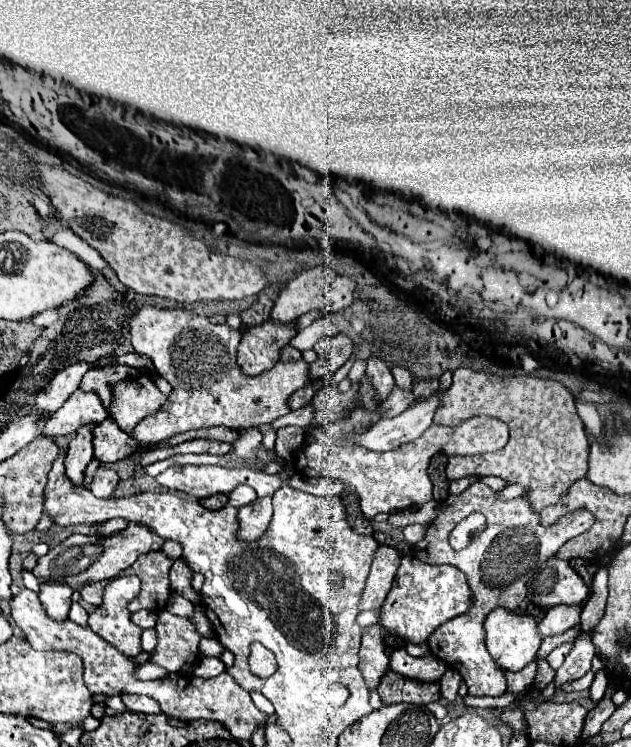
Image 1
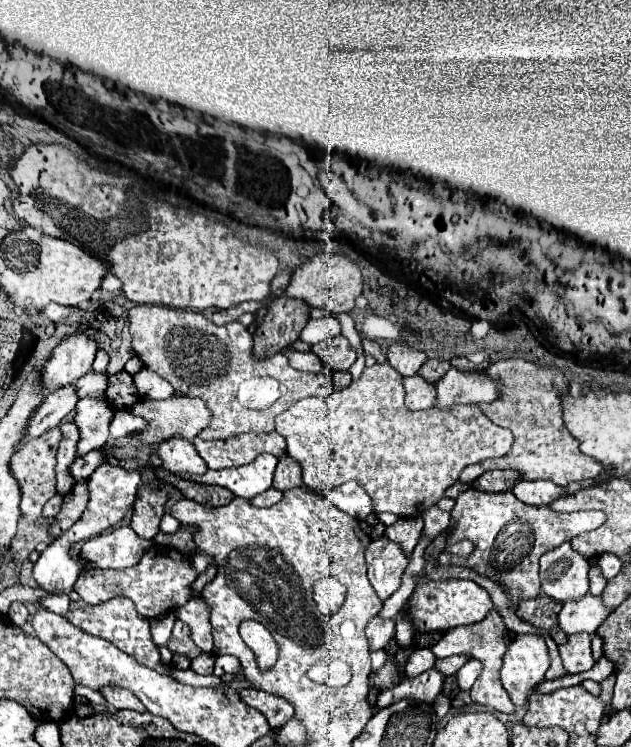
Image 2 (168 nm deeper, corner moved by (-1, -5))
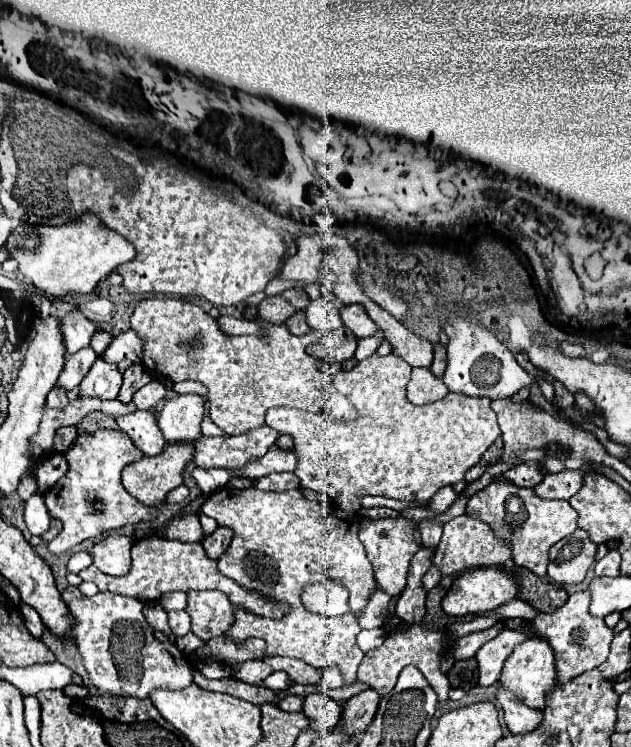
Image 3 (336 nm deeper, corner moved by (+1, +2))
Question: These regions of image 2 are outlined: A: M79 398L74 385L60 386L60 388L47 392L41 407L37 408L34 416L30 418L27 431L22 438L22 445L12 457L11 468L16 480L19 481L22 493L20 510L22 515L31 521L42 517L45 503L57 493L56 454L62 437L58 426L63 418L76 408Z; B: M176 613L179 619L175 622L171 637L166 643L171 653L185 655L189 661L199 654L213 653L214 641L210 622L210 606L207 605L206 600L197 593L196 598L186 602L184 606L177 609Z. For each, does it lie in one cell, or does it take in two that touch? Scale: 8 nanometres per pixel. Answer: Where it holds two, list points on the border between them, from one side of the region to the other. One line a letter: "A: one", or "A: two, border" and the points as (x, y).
A: two, border (57, 426), (50, 427), (22, 444)
B: two, border (179, 619), (189, 628), (192, 641), (202, 652)

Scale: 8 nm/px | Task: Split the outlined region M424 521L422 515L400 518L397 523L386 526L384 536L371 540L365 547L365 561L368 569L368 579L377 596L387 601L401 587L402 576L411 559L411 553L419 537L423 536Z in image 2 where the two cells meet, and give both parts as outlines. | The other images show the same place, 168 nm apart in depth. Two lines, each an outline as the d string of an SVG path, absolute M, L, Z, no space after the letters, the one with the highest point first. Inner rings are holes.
M422 515L406 518L399 517L397 523L386 526L384 536L399 544L407 559L411 559L413 548L419 542L419 537L423 536L423 529L424 521Z
M385 536L371 540L364 555L369 582L377 596L387 601L401 587L409 559L399 544Z

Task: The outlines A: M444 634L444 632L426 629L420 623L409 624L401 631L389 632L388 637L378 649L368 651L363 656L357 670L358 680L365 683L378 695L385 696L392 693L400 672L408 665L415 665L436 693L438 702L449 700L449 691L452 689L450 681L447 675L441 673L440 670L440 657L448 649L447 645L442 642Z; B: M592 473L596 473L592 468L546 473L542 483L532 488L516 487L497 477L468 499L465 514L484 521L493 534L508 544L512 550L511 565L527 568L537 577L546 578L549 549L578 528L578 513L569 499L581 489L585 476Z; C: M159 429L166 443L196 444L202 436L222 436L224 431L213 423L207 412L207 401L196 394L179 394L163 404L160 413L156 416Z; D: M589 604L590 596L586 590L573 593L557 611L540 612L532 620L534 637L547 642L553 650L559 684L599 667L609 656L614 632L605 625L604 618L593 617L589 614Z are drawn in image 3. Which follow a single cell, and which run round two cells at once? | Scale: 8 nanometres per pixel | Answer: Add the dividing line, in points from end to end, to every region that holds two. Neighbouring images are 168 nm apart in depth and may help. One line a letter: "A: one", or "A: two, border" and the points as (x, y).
A: one
B: two, border (532, 488), (532, 492), (541, 498), (568, 500)
C: two, border (206, 411), (199, 424), (201, 436)
D: one

